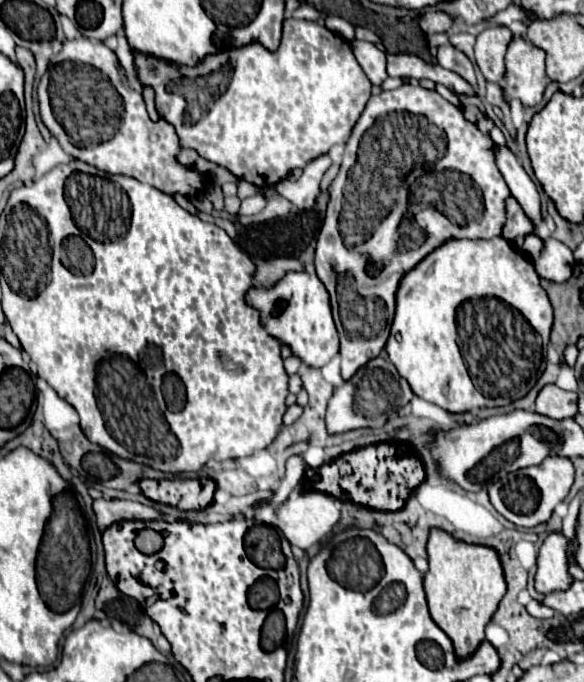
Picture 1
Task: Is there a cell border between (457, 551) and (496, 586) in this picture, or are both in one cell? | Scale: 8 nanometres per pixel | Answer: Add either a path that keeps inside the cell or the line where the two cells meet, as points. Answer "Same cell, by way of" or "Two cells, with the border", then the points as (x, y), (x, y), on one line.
Same cell, by way of (474, 569)

